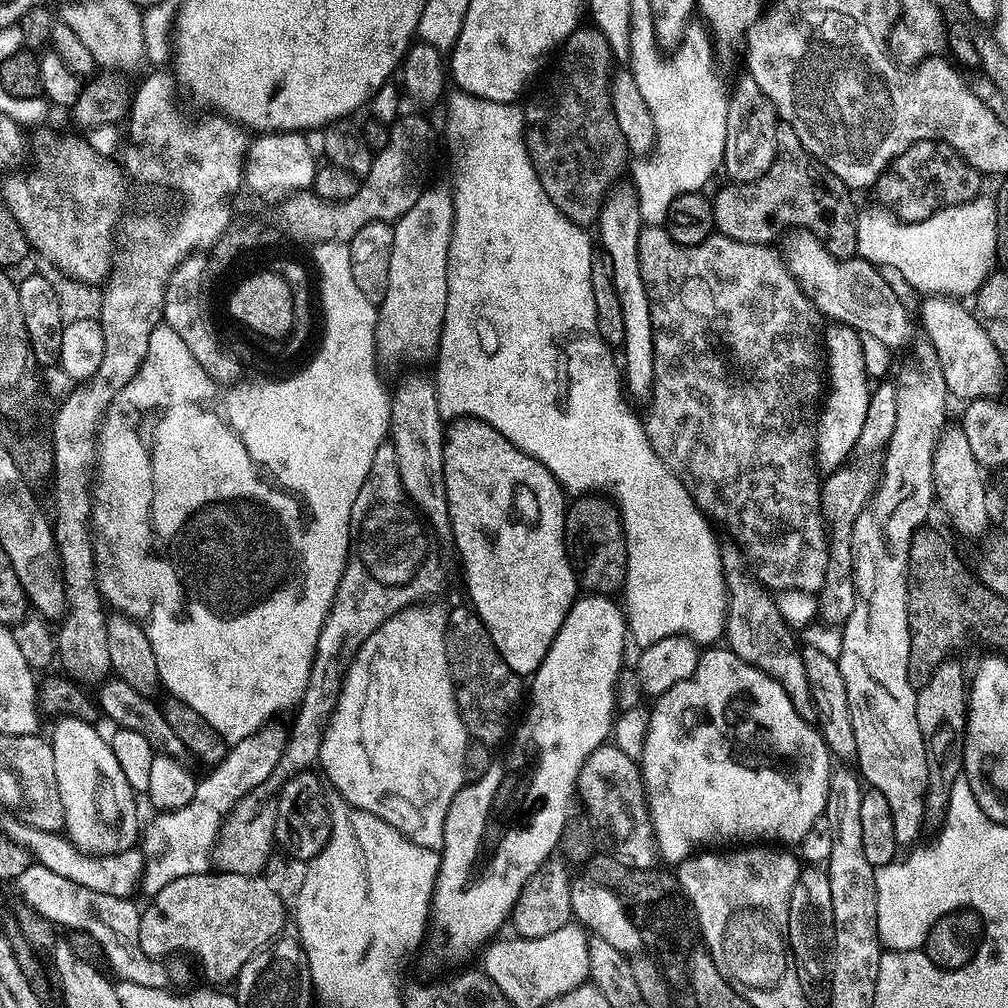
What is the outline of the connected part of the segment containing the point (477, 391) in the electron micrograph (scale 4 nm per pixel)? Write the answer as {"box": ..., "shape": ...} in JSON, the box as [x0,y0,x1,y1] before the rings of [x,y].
{"box":[434,90,728,650],"shape":[[[456,90],[452,97],[449,95],[448,100],[448,148],[452,151],[452,184],[450,183],[450,191],[452,193],[452,205],[454,206],[454,226],[452,227],[452,241],[450,242],[450,250],[448,251],[448,265],[446,266],[446,282],[448,289],[446,290],[446,318],[442,326],[442,338],[440,339],[440,351],[436,353],[434,367],[436,367],[436,376],[434,375],[434,383],[436,386],[436,397],[438,398],[438,414],[440,419],[445,422],[451,422],[462,416],[475,416],[479,420],[485,420],[490,426],[494,426],[496,430],[501,432],[504,437],[514,446],[518,446],[518,450],[522,450],[526,454],[530,454],[535,460],[540,460],[542,466],[546,466],[546,470],[550,470],[550,474],[554,474],[554,478],[559,482],[560,487],[568,494],[608,494],[614,501],[617,508],[620,509],[620,521],[624,523],[624,537],[626,538],[626,546],[628,547],[628,562],[630,567],[626,570],[626,578],[622,589],[622,608],[626,613],[626,632],[632,640],[637,644],[637,649],[643,650],[649,648],[654,642],[658,642],[662,638],[670,638],[671,636],[686,636],[688,639],[696,643],[697,646],[712,646],[717,643],[716,640],[725,635],[726,621],[728,618],[728,590],[724,584],[724,566],[720,557],[721,541],[716,540],[716,536],[712,533],[713,525],[707,516],[701,512],[699,506],[694,502],[694,498],[686,490],[686,486],[682,481],[674,475],[672,471],[665,466],[662,458],[658,458],[658,454],[654,454],[654,446],[650,446],[648,435],[644,432],[644,421],[638,415],[632,413],[632,408],[628,405],[628,400],[624,397],[625,381],[622,379],[622,368],[618,363],[613,349],[607,344],[598,328],[598,314],[594,310],[594,286],[590,286],[590,266],[592,265],[592,254],[594,251],[594,240],[591,236],[587,236],[585,229],[581,225],[572,223],[569,216],[565,216],[560,211],[560,207],[552,201],[546,194],[546,190],[542,186],[542,182],[536,173],[536,167],[532,164],[532,159],[528,153],[528,144],[524,141],[524,133],[526,125],[524,122],[524,110],[519,103],[509,102],[506,100],[494,101],[487,100],[481,96],[472,96],[471,93]]]}

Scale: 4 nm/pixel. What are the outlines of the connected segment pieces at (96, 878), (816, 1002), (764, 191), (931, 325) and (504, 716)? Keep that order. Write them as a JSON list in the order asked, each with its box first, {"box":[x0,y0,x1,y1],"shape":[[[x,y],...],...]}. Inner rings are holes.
[{"box":[10,822,146,897],"shape":[[[19,822],[13,823],[10,829],[10,835],[13,840],[20,841],[29,852],[32,853],[35,863],[46,866],[46,870],[54,870],[54,874],[62,874],[62,878],[70,878],[70,882],[78,882],[78,886],[86,886],[86,890],[98,890],[98,894],[110,894],[111,896],[131,897],[132,891],[142,884],[144,874],[144,865],[146,863],[143,851],[139,847],[133,846],[122,850],[118,854],[110,854],[109,856],[90,856],[87,852],[76,848],[67,835],[60,832],[43,832],[37,828],[29,828],[27,824]]]},{"box":[788,866,836,1006],"shape":[[[804,866],[792,891],[788,919],[788,947],[802,977],[804,993],[814,1006],[827,1005],[832,991],[832,953],[836,943],[834,910],[830,902],[830,878],[820,866]]]},{"box":[711,123,858,256],"shape":[[[777,123],[776,157],[762,178],[749,184],[728,182],[725,185],[717,196],[711,197],[716,232],[719,235],[747,244],[771,245],[776,228],[801,226],[816,233],[818,239],[828,247],[828,252],[835,256],[856,256],[858,204],[852,201],[853,189],[846,187],[842,178],[838,178],[821,160],[815,160],[808,153],[794,126]]]},{"box":[920,295,1005,402],"shape":[[[929,295],[920,310],[924,318],[924,328],[928,331],[928,342],[936,351],[936,359],[942,366],[946,386],[953,397],[960,402],[986,400],[999,397],[1004,388],[1005,357],[990,342],[980,321],[971,311],[963,308],[963,303],[947,296]]]},{"box":[444,607,526,746],"shape":[[[453,607],[449,611],[444,641],[452,688],[456,692],[456,705],[469,737],[489,746],[496,746],[499,740],[507,741],[522,708],[520,695],[526,692],[525,685],[524,688],[520,685],[523,684],[522,677],[506,666],[502,654],[498,654],[490,634],[484,629],[480,615],[471,607]]]}]

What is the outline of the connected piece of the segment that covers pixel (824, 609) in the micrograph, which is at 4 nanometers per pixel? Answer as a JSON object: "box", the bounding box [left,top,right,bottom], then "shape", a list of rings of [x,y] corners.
{"box":[818,466,874,626],"shape":[[[853,466],[829,472],[820,486],[820,513],[824,516],[828,538],[828,565],[826,578],[818,593],[818,616],[828,624],[843,626],[850,618],[856,601],[856,587],[852,581],[852,535],[858,514],[867,506],[874,491],[874,480]]]}

